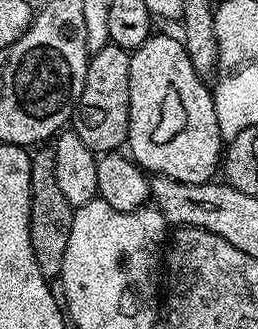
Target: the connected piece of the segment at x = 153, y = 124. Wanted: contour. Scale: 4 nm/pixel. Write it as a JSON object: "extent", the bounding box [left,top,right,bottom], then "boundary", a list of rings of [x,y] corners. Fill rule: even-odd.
{"extent":[128,34,224,184],"boundary":[[[152,34],[139,48],[133,49],[130,58],[130,138],[128,141],[128,152],[132,159],[147,173],[167,176],[176,182],[204,184],[213,177],[210,176],[213,172],[217,173],[219,171],[220,161],[224,155],[224,141],[220,134],[220,122],[216,122],[214,94],[208,87],[207,81],[202,80],[196,74],[196,70],[192,66],[192,58],[188,58],[186,53],[186,45],[182,43],[177,35],[158,36],[158,34]]]}

